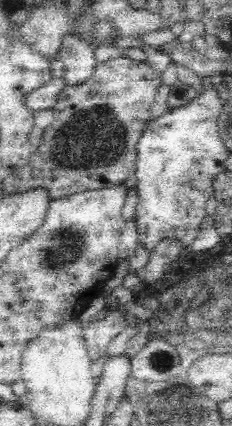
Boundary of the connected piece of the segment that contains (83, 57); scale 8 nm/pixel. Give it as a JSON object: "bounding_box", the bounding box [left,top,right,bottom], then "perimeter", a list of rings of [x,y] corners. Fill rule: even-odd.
{"bounding_box":[60,39,97,88],"perimeter":[[[66,39],[60,50],[61,82],[65,87],[79,88],[95,73],[97,59],[94,50],[75,39]]]}

